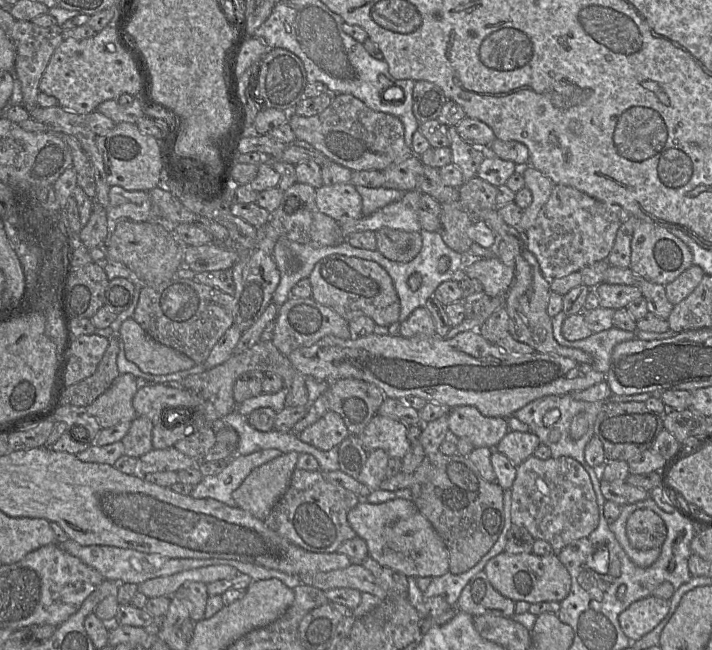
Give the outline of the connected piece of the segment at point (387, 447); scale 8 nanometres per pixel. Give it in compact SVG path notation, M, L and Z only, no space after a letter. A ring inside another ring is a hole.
M377 413L358 437L367 452L382 449L390 457L402 459L410 449L407 429L400 421Z

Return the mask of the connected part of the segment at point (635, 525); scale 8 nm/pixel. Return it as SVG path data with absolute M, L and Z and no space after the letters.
M649 508L635 510L627 519L626 534L637 550L661 548L667 537L663 519Z

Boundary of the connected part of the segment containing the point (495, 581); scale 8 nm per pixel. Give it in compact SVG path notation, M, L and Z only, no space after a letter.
M502 552L491 558L484 572L491 585L503 596L530 604L564 600L571 589L571 576L555 553L539 556L533 553L509 554Z

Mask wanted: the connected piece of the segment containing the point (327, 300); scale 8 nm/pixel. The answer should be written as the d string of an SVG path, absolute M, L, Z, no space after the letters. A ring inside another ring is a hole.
M332 254L316 263L309 281L312 298L348 322L359 316L370 317L381 328L394 328L400 322L400 300L393 281L387 271L374 261Z

